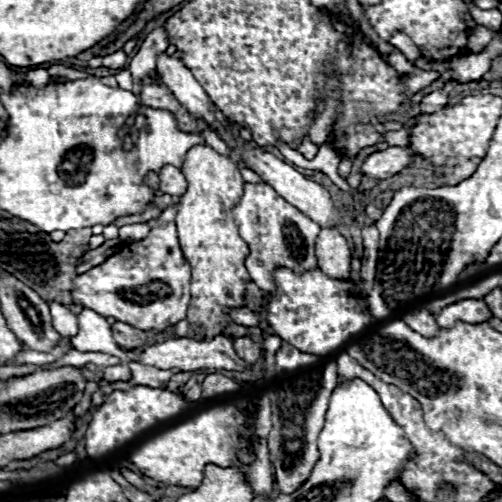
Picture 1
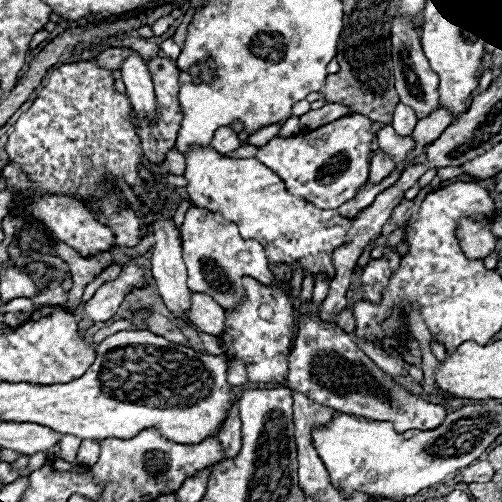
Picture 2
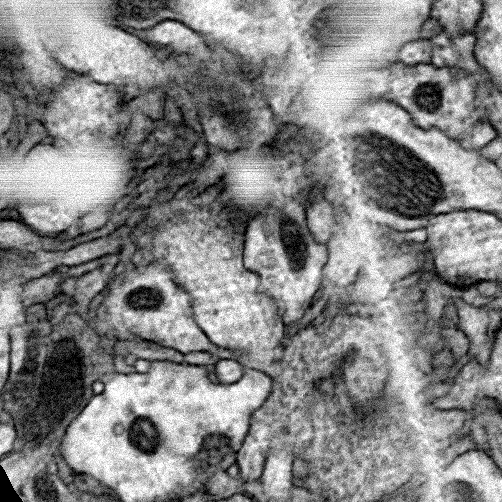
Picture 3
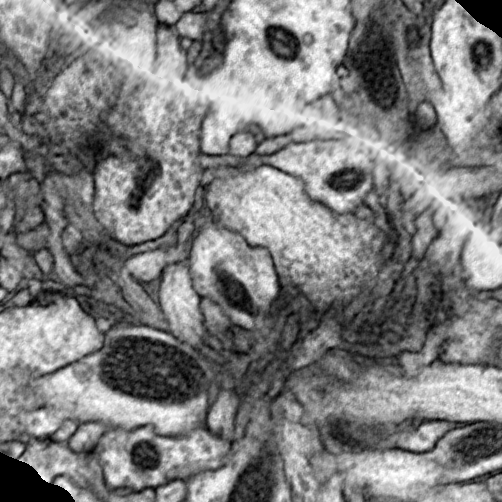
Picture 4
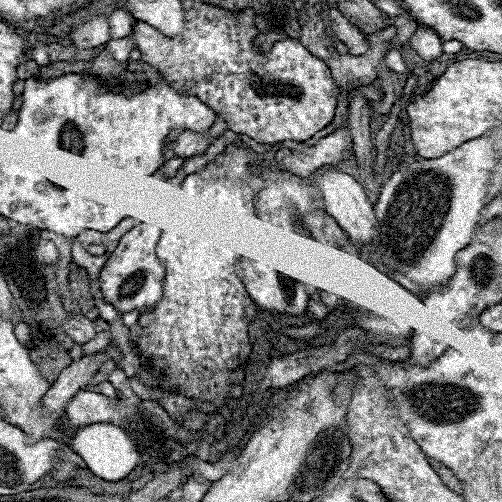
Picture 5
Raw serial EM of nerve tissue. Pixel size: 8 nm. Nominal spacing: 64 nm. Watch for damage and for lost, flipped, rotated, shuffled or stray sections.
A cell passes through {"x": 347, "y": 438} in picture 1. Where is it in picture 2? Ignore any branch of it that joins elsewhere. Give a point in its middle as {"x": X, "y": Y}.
{"x": 372, "y": 458}

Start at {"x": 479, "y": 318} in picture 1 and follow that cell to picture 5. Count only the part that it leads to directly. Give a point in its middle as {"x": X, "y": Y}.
{"x": 501, "y": 319}

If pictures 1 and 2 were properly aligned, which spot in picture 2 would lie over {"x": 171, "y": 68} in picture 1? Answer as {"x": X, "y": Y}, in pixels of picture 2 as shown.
{"x": 136, "y": 83}

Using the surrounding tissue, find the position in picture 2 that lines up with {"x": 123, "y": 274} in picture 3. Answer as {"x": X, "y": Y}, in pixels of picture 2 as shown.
{"x": 362, "y": 180}

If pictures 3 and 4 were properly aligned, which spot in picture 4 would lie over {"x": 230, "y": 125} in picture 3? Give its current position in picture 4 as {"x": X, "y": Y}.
{"x": 331, "y": 373}

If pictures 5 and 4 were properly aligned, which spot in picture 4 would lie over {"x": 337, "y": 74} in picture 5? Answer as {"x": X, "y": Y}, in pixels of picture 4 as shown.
{"x": 92, "y": 223}

